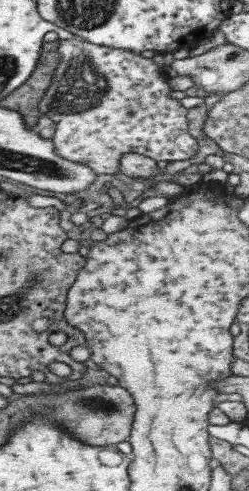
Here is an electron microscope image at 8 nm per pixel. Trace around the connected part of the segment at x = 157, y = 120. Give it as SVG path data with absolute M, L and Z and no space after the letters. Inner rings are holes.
M79 37L59 40L57 51L60 60L38 110L40 115L47 116L55 124L53 146L61 158L85 164L96 174L115 175L121 173L119 163L123 153L139 153L168 163L189 160L197 154L197 140L188 130L188 110L183 108L180 100L169 96L172 79L163 72L159 60L143 58L138 53L122 49L91 44Z

